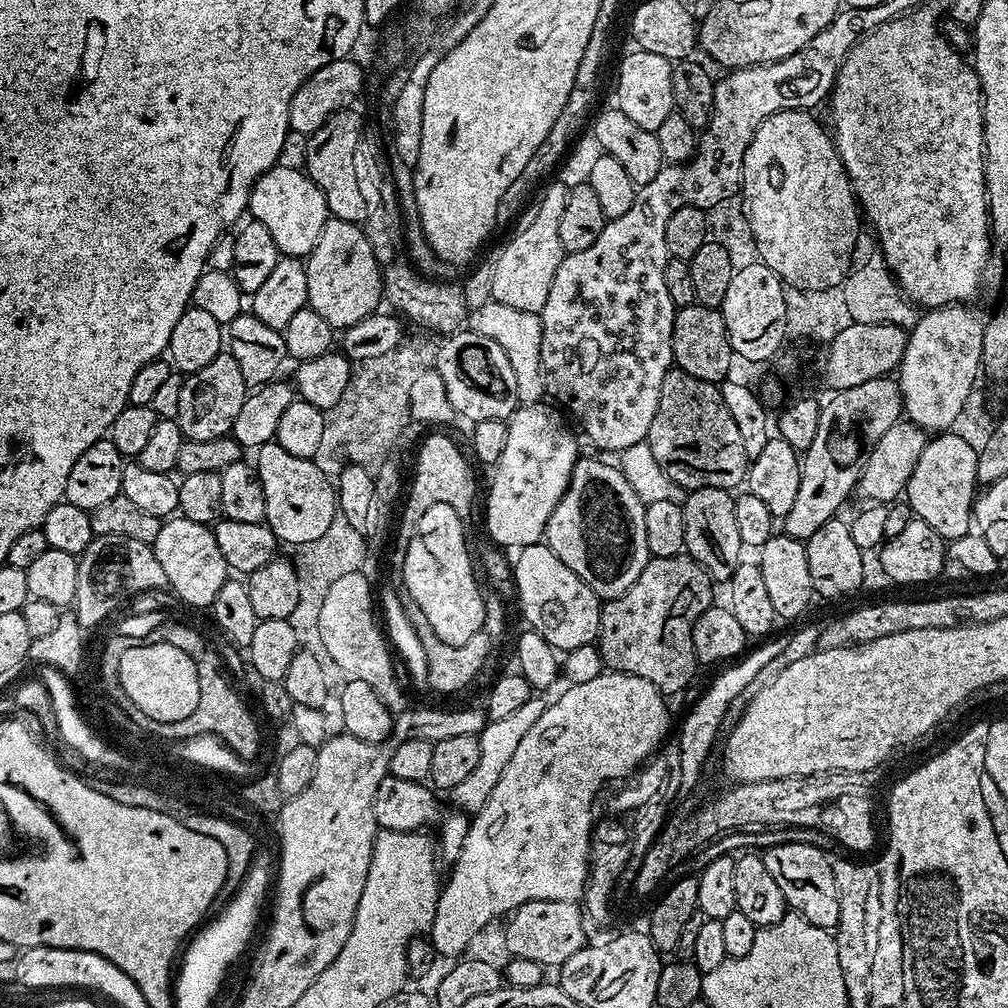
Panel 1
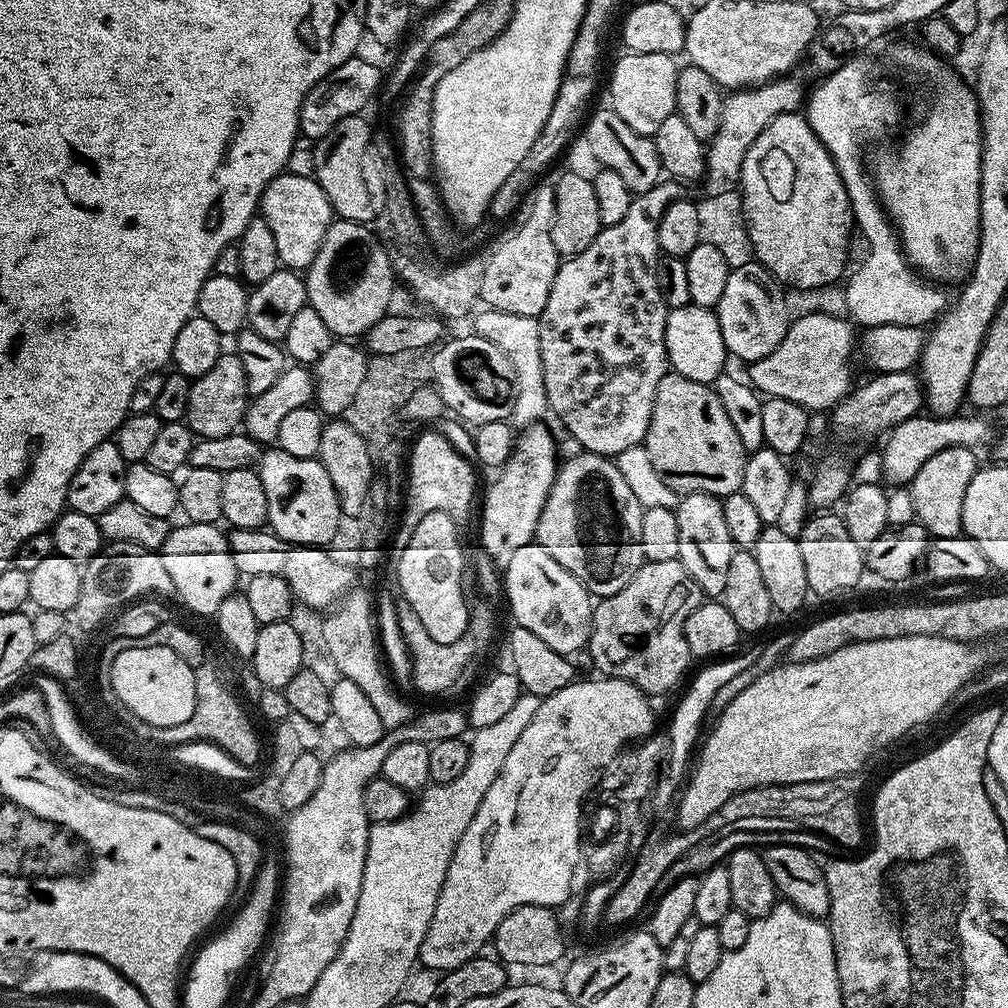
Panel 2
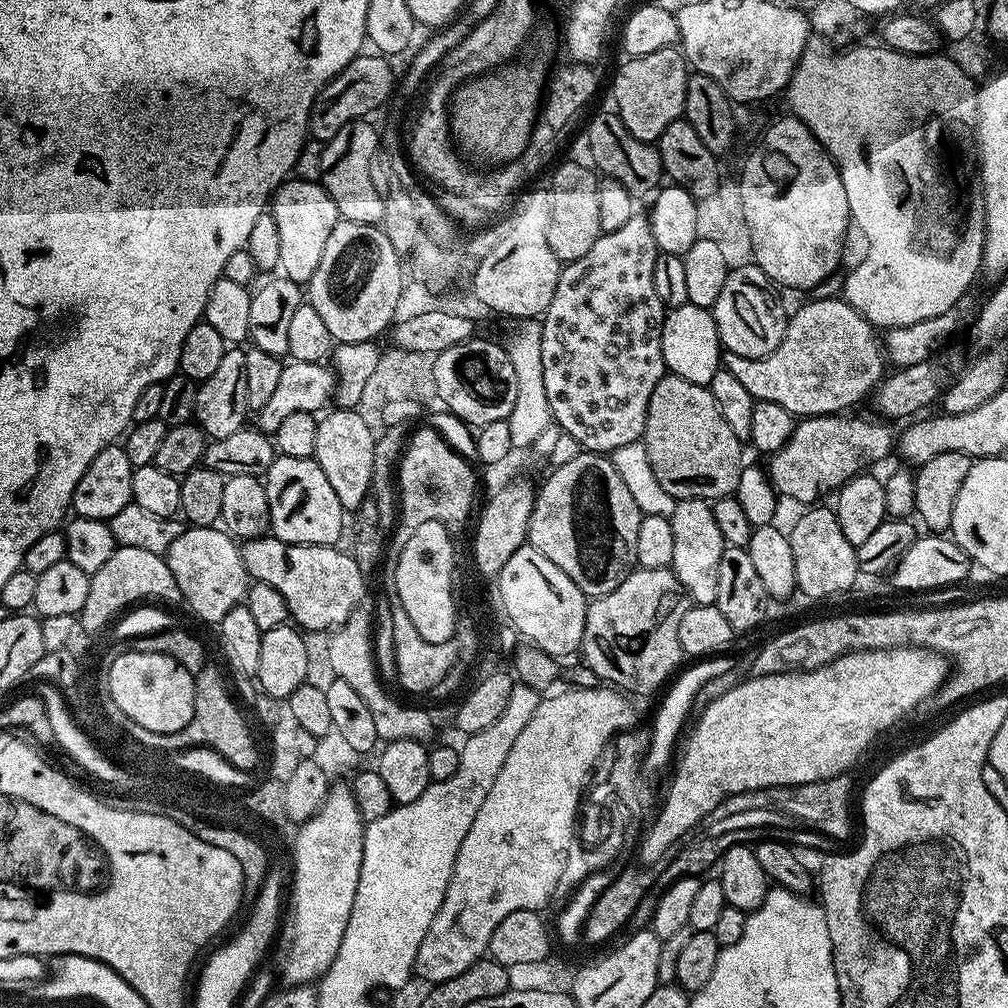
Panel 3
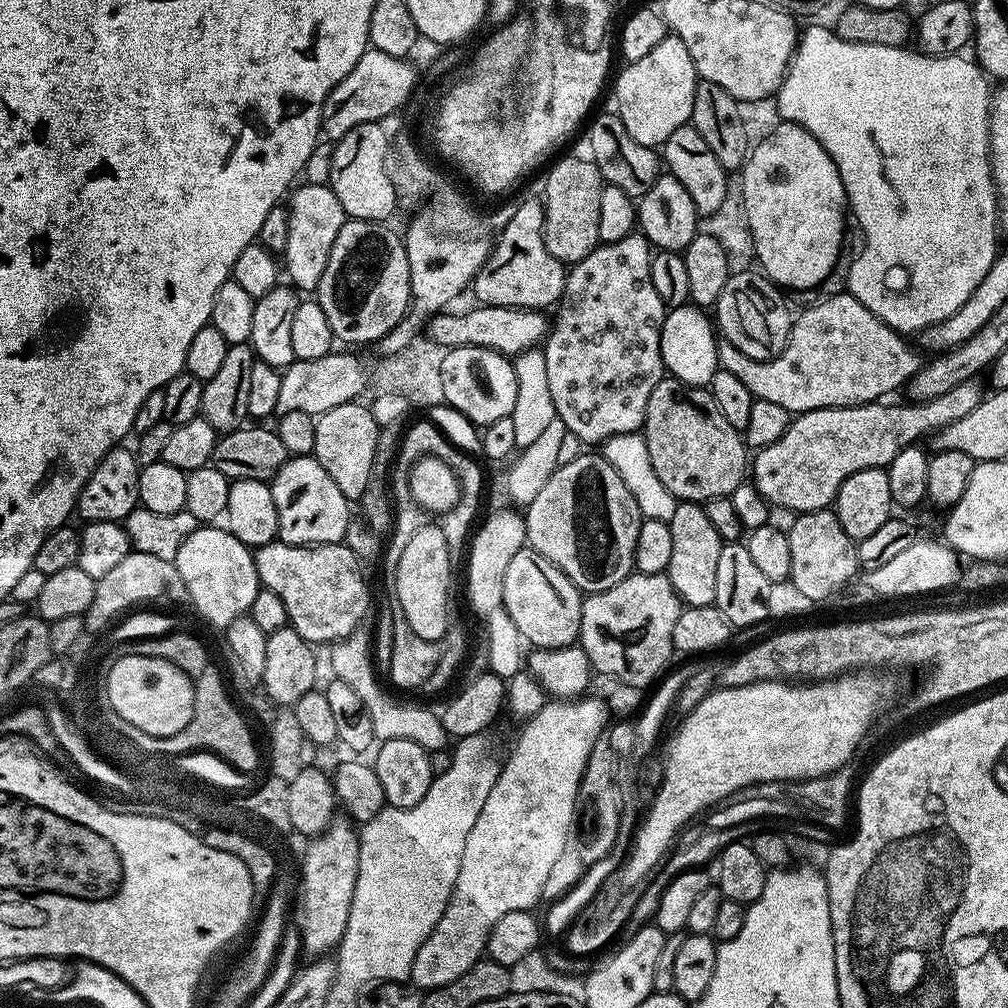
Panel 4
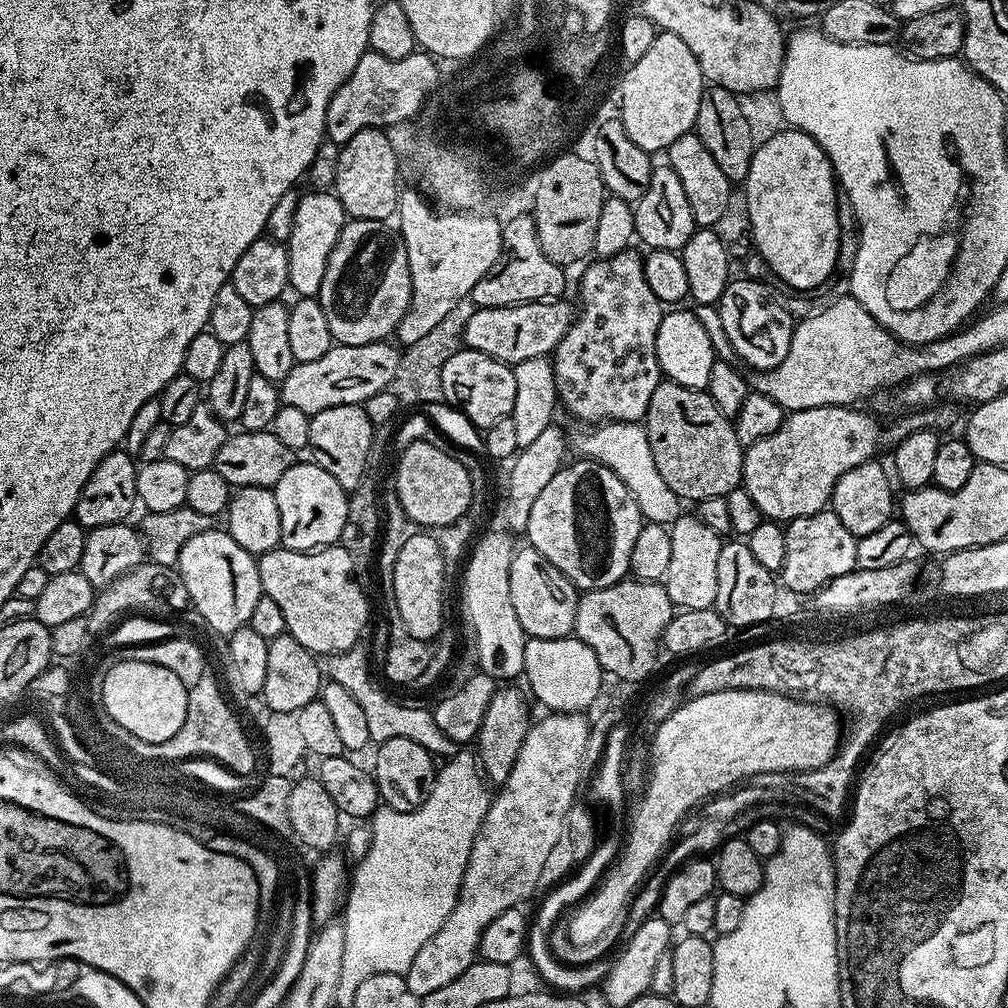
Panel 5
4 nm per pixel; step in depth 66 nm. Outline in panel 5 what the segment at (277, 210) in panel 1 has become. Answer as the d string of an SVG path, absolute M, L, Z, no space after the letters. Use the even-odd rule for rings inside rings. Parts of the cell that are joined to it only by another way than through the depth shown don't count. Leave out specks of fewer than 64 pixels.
M308 190L300 197L294 214L294 230L286 242L290 258L288 287L300 298L316 298L320 295L322 278L326 274L326 262L338 242L346 223L342 202L332 190Z

